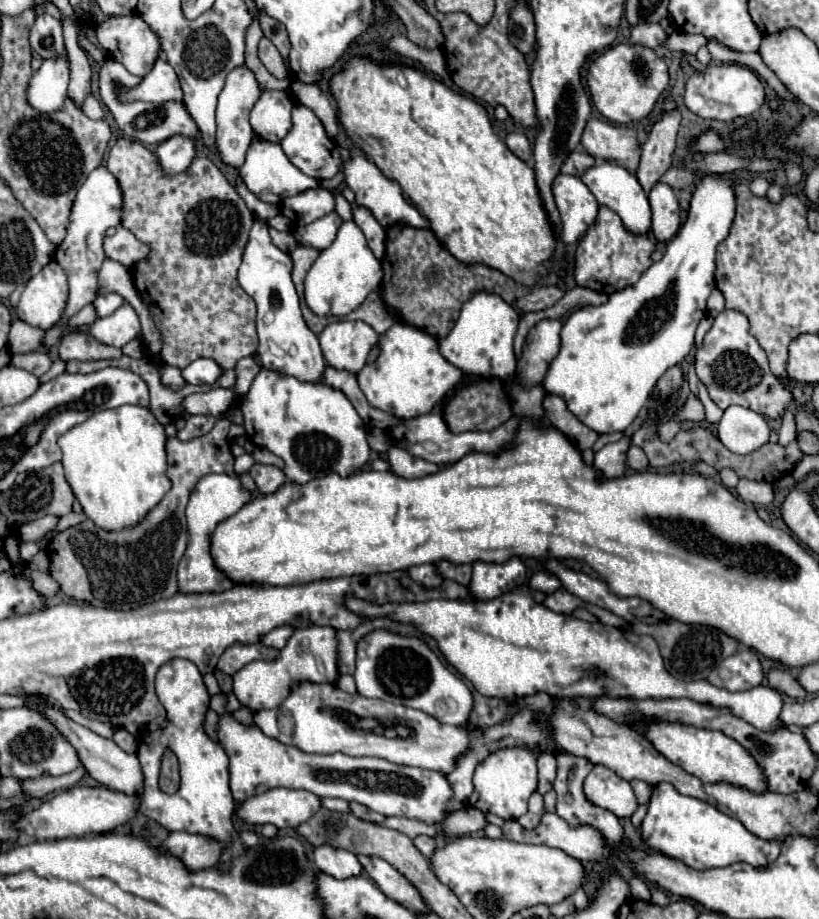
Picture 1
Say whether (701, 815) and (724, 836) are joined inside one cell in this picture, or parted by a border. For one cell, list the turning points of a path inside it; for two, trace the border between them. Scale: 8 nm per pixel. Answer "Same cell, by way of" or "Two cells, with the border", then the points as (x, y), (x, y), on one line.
Same cell, by way of (711, 829)

